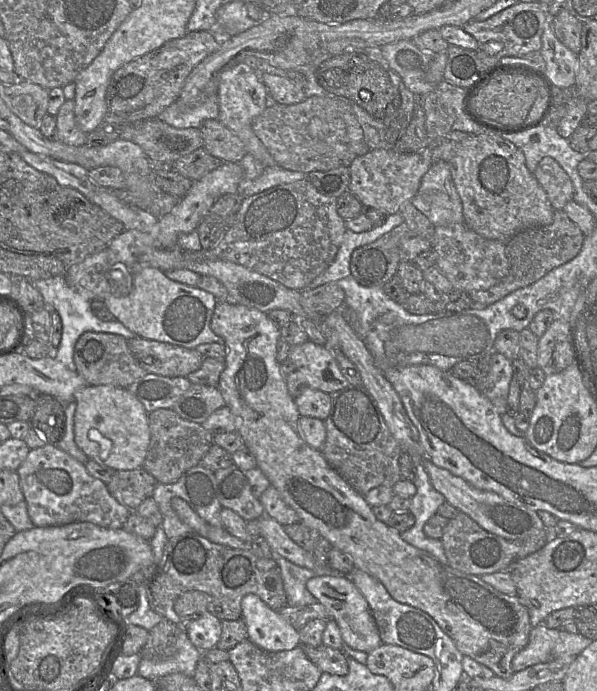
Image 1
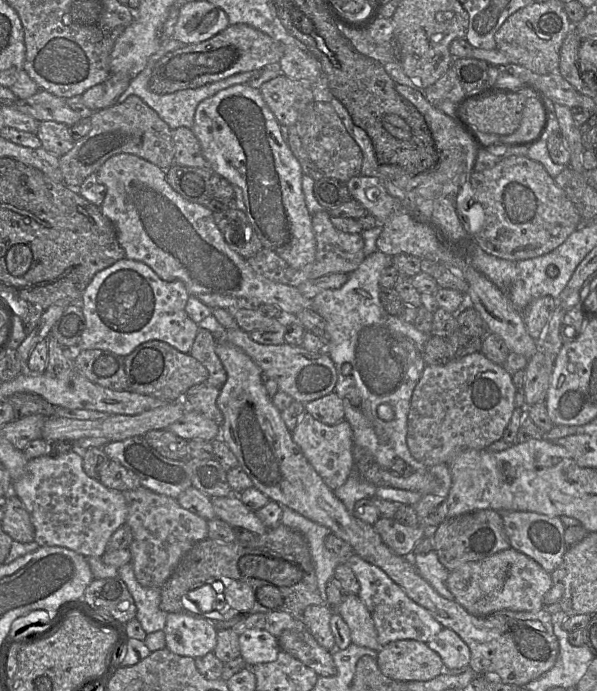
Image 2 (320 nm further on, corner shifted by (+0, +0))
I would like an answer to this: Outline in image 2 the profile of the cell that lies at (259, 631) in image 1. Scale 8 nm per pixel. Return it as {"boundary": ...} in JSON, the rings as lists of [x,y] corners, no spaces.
{"boundary":[[[247,629],[239,635],[240,655],[247,666],[273,662],[280,652],[277,637],[265,629]]]}

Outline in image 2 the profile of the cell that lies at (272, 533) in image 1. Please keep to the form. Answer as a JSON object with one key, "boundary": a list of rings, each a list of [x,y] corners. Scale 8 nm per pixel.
{"boundary":[[[237,494],[212,497],[211,501],[216,517],[226,521],[233,528],[243,528],[256,535],[268,530],[256,512],[249,509]]]}

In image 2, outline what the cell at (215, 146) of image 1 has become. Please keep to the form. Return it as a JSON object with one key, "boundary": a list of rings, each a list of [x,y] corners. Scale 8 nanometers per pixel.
{"boundary":[[[179,127],[172,130],[172,138],[175,165],[209,169],[209,164],[202,155],[200,143],[191,129]]]}

